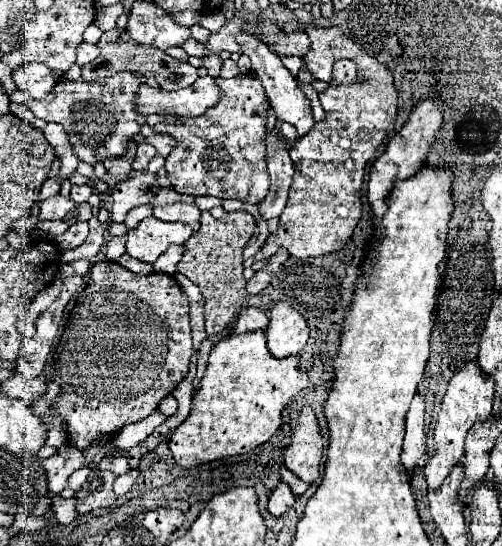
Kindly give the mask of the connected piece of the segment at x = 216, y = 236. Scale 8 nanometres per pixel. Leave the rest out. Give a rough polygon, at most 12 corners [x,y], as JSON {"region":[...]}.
{"region":[[255,217],[215,219],[183,245],[177,273],[205,295],[205,329],[225,331],[247,305],[243,249]]}

